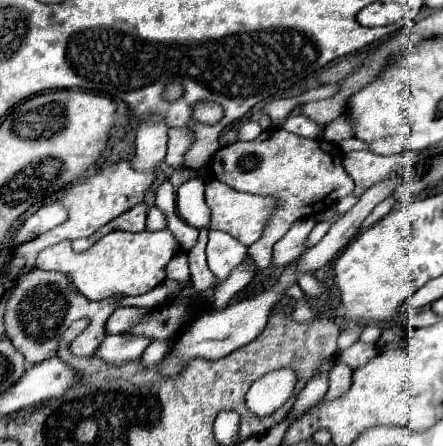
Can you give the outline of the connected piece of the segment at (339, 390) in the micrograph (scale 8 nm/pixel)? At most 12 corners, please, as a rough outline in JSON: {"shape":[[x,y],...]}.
{"shape":[[335,362],[329,374],[329,392],[319,404],[343,396],[353,380],[353,370]]}

